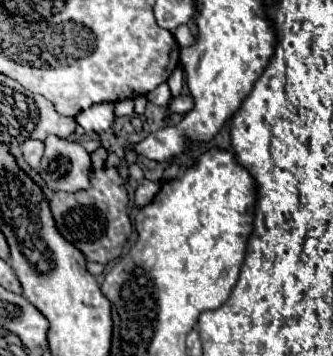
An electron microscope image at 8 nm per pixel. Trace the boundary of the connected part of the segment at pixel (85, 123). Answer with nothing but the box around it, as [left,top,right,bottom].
[77,104,113,130]

